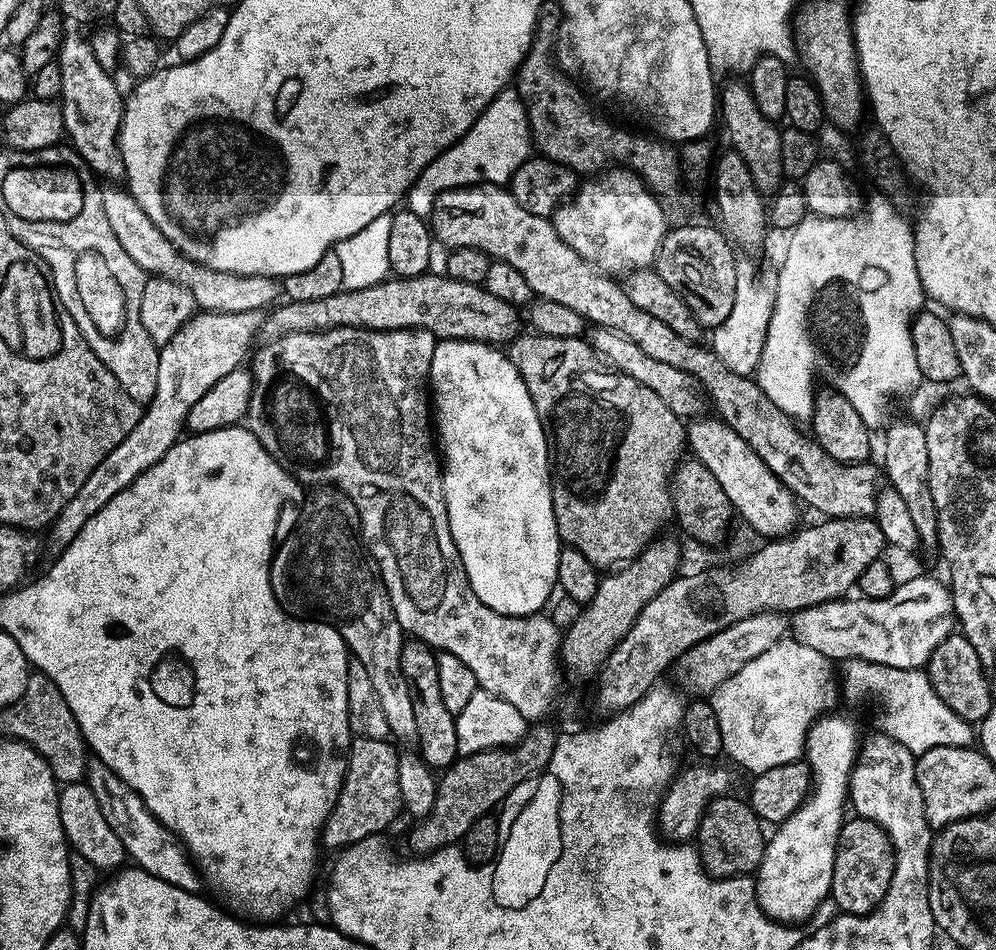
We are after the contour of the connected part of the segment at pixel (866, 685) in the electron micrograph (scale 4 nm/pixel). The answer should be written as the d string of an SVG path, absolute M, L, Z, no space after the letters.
M848 659L841 663L840 668L843 699L845 696L850 702L858 702L870 695L878 696L882 706L883 733L901 742L913 755L919 756L938 746L962 748L973 743L973 725L946 706L923 669L882 666L865 659Z

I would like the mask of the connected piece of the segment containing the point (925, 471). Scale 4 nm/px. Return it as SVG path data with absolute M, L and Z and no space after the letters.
M900 420L897 424L889 423L887 425L888 433L884 436L884 468L882 464L882 472L888 475L887 483L902 498L902 502L906 502L906 511L910 513L910 519L914 521L914 526L920 535L921 545L926 549L935 549L938 544L936 535L936 527L938 526L938 514L934 506L934 498L930 494L930 458L932 452L926 450L926 434L924 433L924 424L918 422L915 424L912 420Z

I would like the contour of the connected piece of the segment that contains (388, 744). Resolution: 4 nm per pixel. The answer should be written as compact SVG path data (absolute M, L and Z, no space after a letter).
M355 737L348 750L348 769L344 771L344 785L336 799L334 810L328 816L322 833L322 844L325 849L343 849L349 844L356 844L365 840L367 836L380 836L383 828L388 828L396 820L396 815L401 815L400 791L398 790L398 762L401 753L396 752L397 745L391 739L379 740L378 738Z

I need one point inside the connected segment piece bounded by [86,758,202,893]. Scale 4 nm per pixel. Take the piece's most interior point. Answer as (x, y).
(150, 846)

